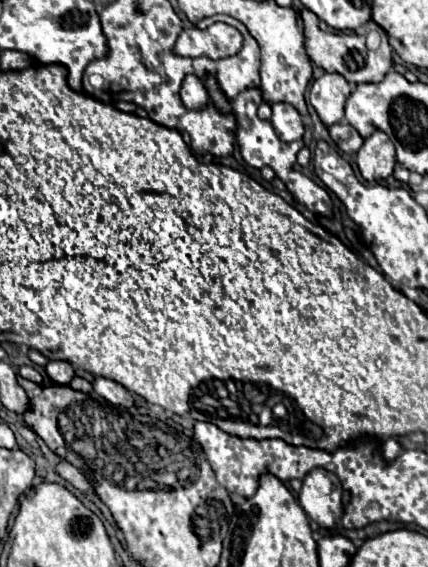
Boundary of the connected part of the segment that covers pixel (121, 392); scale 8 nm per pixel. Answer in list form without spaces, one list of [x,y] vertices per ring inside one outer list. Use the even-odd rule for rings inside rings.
[[[96,378],[96,380],[94,380],[94,390],[96,390],[102,398],[106,398],[110,404],[114,404],[114,406],[130,408],[130,406],[134,404],[132,394],[130,394],[124,386],[120,386],[118,382],[114,382],[114,380]]]

